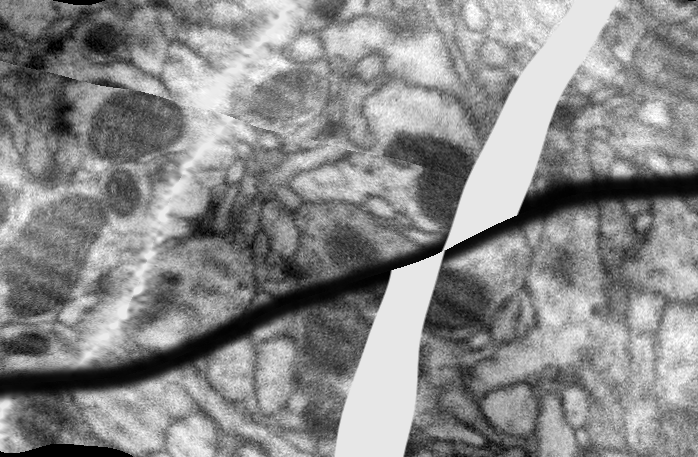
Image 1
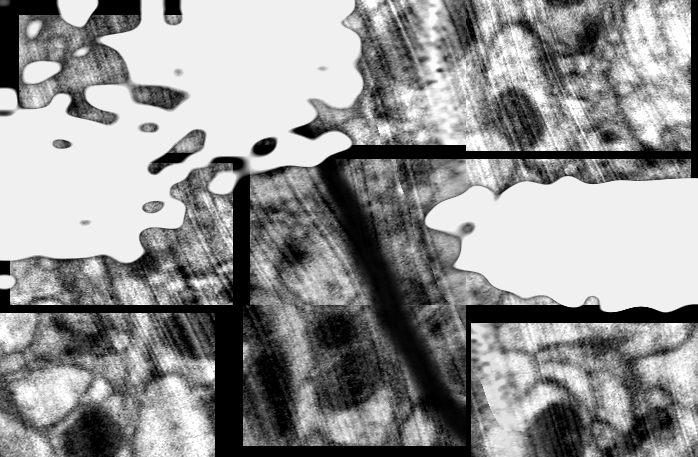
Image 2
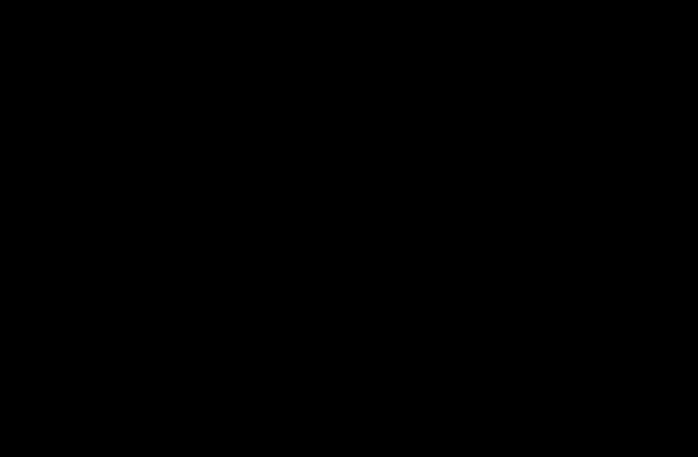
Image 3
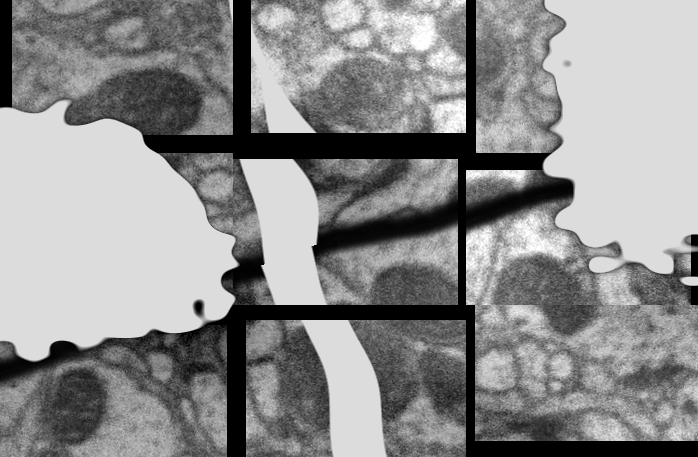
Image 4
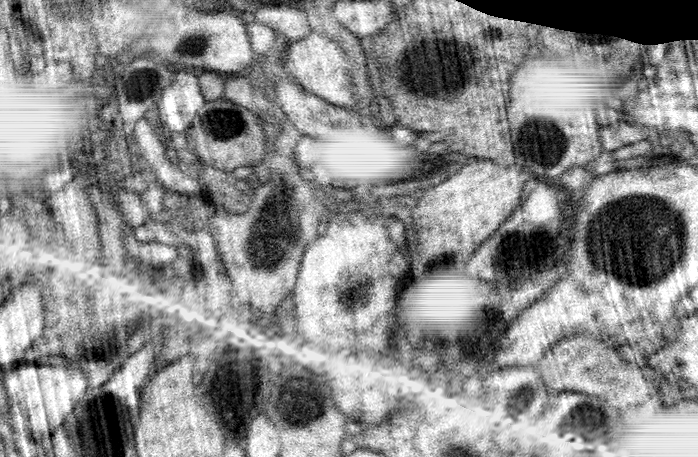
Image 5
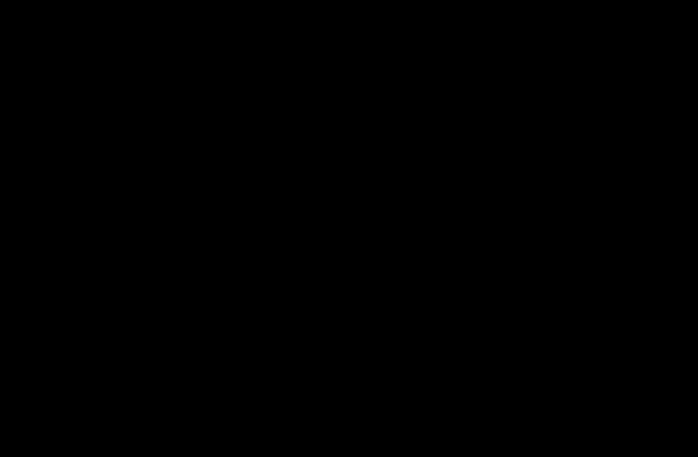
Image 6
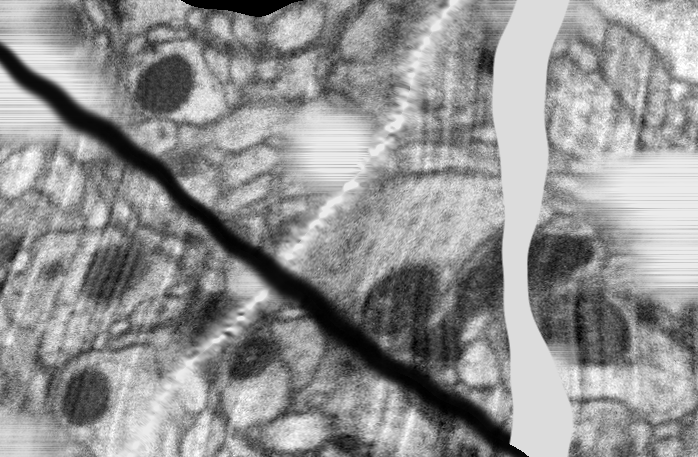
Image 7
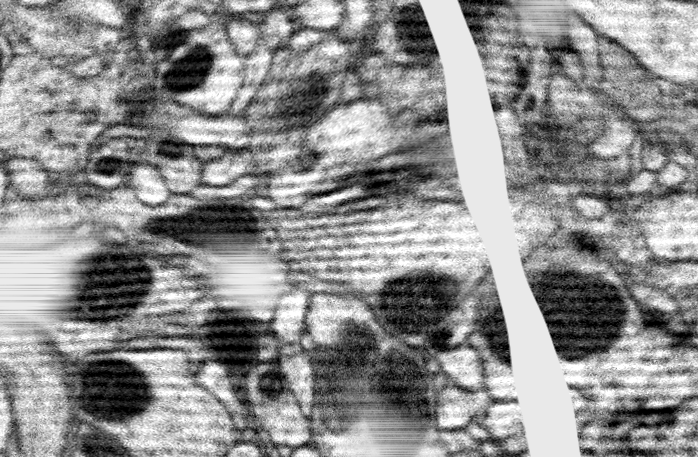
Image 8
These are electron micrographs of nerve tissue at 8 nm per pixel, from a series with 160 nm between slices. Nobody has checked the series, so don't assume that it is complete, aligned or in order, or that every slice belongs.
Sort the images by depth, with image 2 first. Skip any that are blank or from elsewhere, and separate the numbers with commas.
2, 5, 7, 8, 4, 1

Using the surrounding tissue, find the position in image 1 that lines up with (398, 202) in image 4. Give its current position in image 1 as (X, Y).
(361, 183)

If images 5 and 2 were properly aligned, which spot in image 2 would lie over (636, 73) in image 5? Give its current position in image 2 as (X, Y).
(602, 42)

